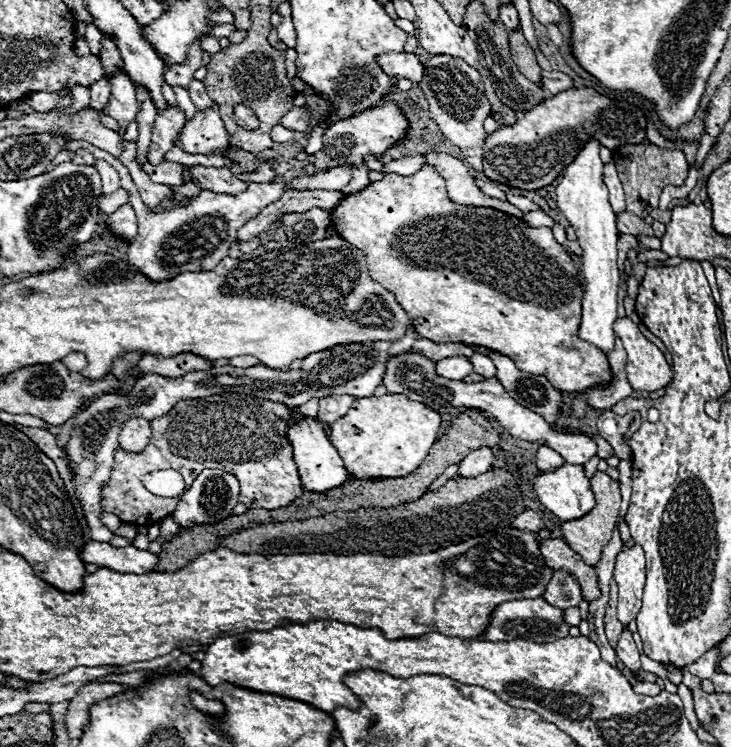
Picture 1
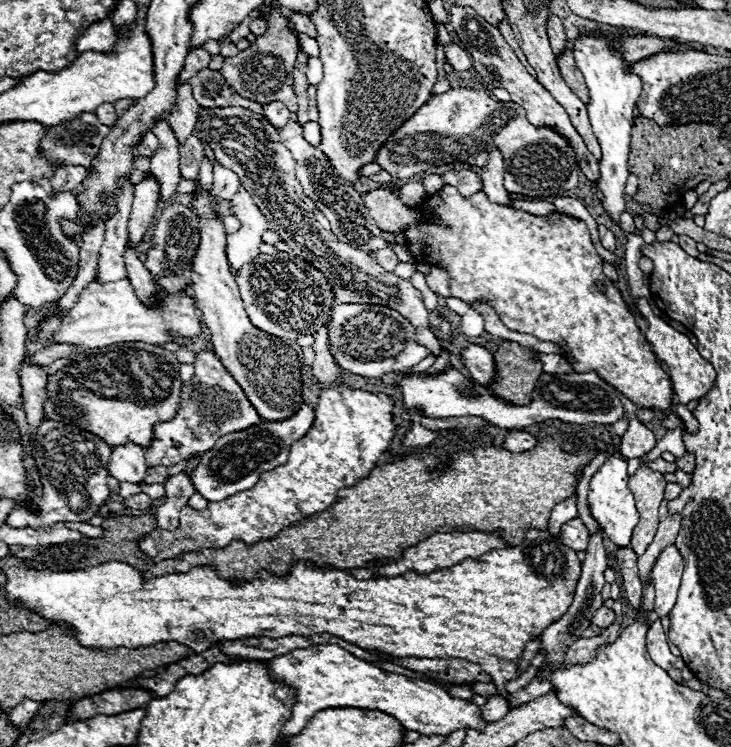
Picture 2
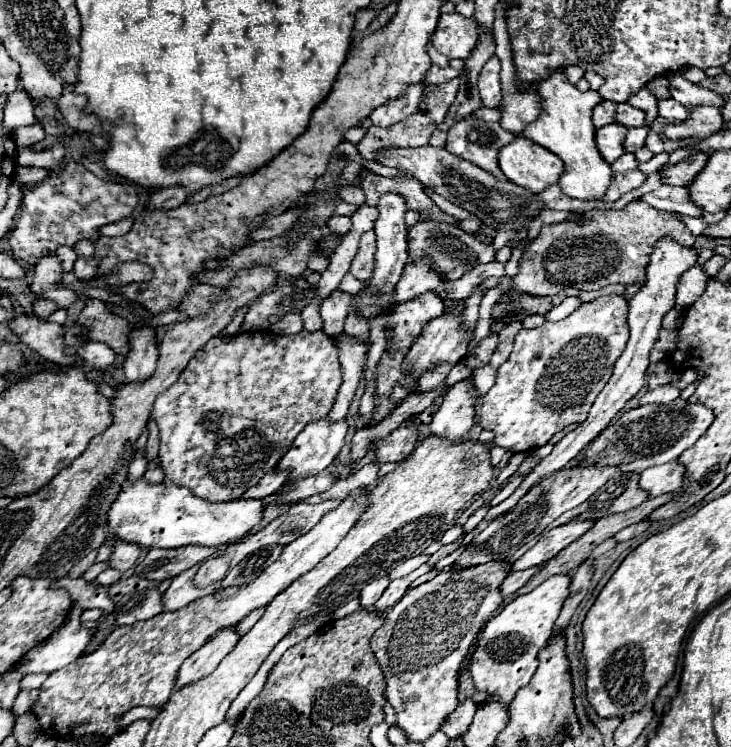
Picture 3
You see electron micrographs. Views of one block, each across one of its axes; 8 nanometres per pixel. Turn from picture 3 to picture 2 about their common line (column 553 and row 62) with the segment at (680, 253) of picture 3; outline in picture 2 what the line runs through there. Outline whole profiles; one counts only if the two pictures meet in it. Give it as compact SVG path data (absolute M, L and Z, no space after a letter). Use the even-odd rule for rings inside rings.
M458 44L446 46L444 52L446 52L446 60L450 60L450 64L452 64L456 70L468 70L468 68L472 68L472 64L474 64L472 58L470 58L470 54L468 54L462 46L458 46Z

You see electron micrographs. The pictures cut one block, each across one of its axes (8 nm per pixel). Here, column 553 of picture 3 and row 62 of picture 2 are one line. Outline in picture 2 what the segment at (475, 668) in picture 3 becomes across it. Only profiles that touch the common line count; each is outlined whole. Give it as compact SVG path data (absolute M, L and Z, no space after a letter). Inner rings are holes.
M594 32L592 36L584 34L574 42L572 52L576 56L576 66L580 68L588 92L590 92L590 102L588 102L588 116L590 124L594 130L594 136L600 142L602 148L602 160L600 160L600 178L596 186L604 192L604 210L612 216L614 222L618 222L618 216L626 210L624 202L624 184L628 180L628 152L630 152L630 130L632 130L632 120L634 120L634 110L636 110L636 100L640 98L642 92L642 80L640 76L634 76L630 72L632 64L624 62L622 54L614 48L616 38L602 36Z

